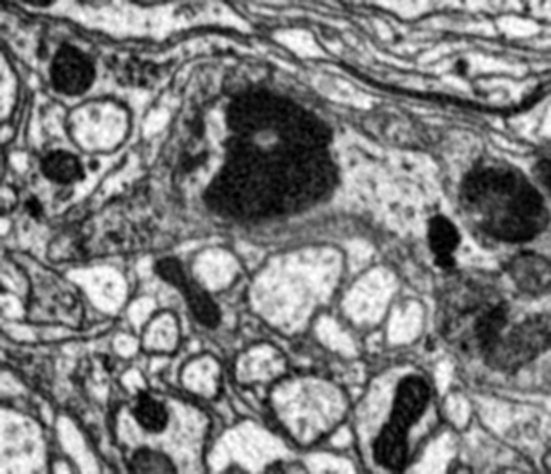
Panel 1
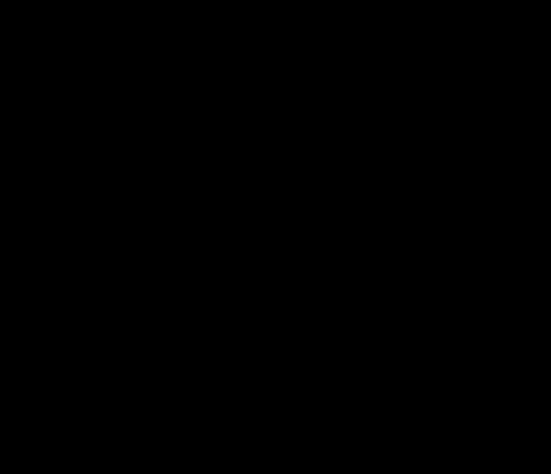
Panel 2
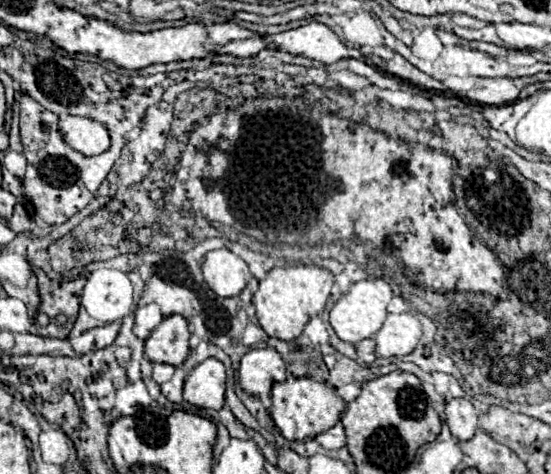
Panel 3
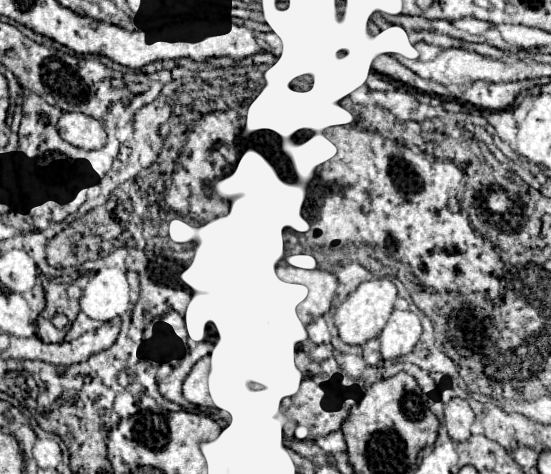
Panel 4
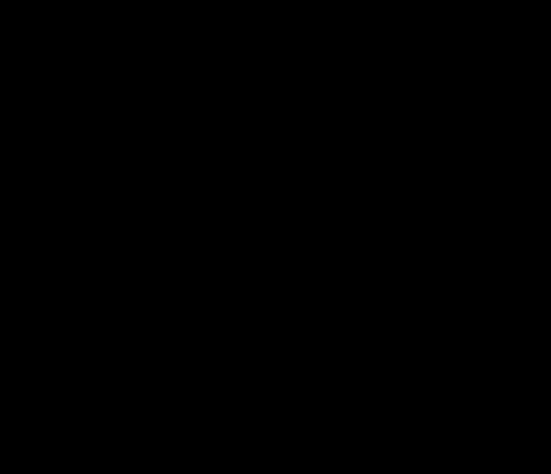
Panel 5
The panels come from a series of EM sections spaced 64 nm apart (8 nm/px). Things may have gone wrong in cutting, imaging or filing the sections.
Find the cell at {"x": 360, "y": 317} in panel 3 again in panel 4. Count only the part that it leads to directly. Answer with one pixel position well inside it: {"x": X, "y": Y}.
{"x": 364, "y": 315}

